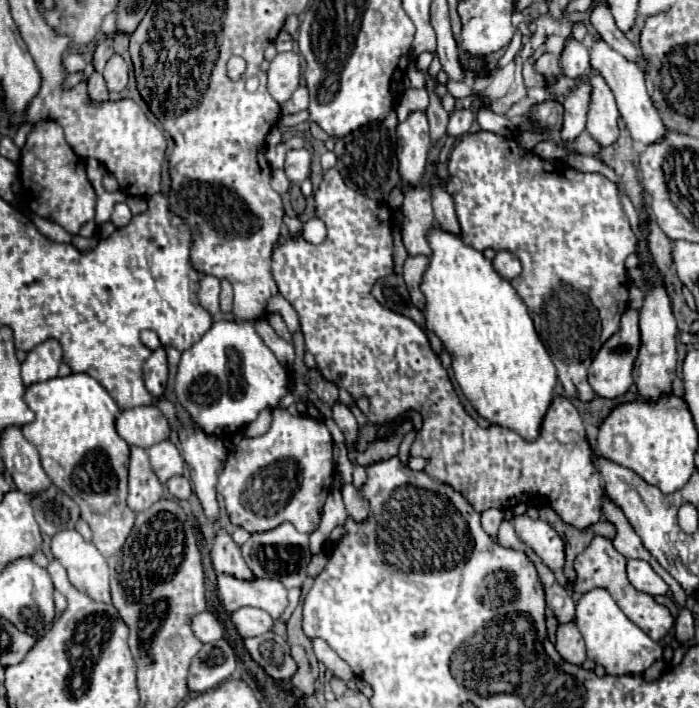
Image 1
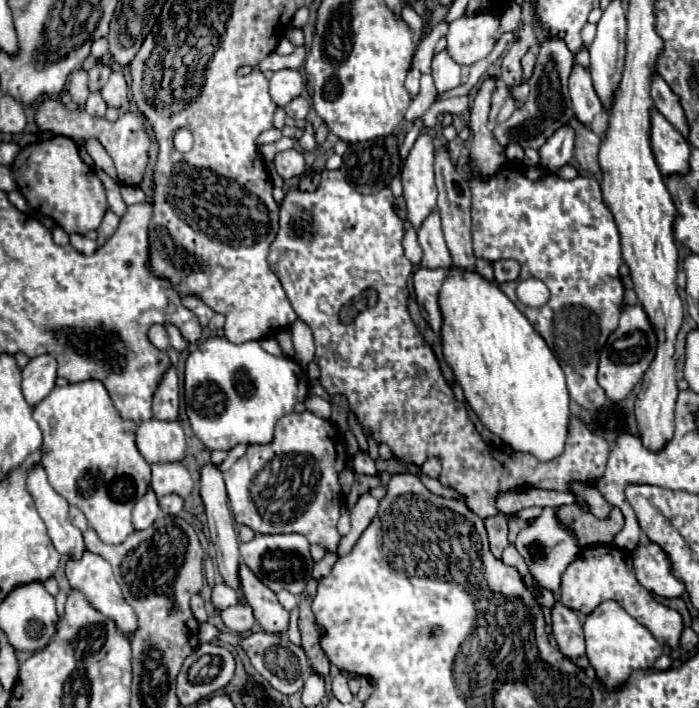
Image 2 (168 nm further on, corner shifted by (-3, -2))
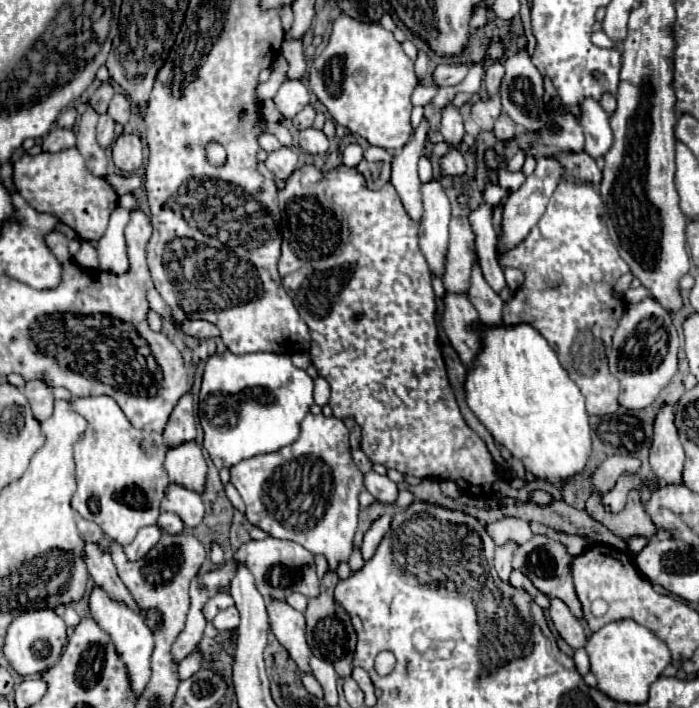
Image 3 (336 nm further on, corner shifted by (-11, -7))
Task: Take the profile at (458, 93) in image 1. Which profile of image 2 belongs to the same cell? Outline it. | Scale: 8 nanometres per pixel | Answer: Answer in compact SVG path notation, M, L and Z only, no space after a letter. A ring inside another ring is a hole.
M447 52L433 56L433 82L439 94L457 88L461 84L459 70L461 70L459 64L453 62L453 58Z

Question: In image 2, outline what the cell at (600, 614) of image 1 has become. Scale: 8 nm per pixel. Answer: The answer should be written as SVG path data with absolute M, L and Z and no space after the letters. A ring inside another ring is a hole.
M613 600L599 604L593 614L587 616L583 628L587 644L585 654L589 658L589 664L595 668L599 682L607 690L621 688L635 668L653 668L655 660L663 654L663 646L653 638L653 634Z

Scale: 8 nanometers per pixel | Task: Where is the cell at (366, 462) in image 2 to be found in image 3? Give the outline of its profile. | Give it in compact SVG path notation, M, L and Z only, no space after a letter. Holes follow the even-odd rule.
M369 471L365 473L365 489L381 503L393 503L395 497L397 497L397 485L385 477L385 475L379 475L375 471Z

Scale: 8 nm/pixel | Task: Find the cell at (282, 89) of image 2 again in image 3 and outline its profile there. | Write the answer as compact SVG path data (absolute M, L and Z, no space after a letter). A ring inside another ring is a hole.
M287 79L273 97L277 109L285 115L285 119L293 119L299 113L299 109L303 109L309 103L309 99L309 89L301 81L291 79Z

